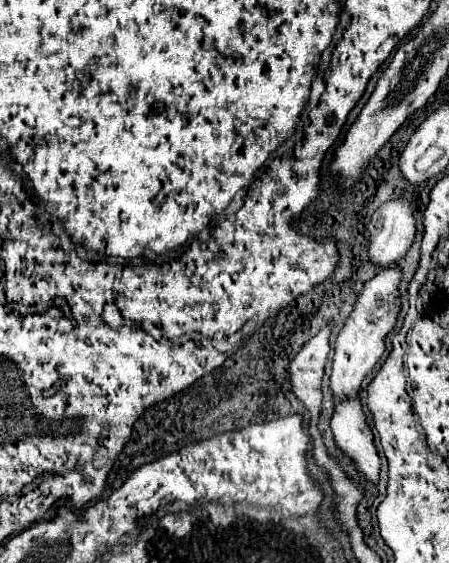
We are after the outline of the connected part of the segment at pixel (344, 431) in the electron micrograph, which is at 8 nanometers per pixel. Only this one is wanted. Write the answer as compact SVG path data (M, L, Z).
M360 396L340 398L334 406L334 418L330 426L338 448L356 460L360 474L368 482L378 482L380 456L376 452L374 436L364 416Z

